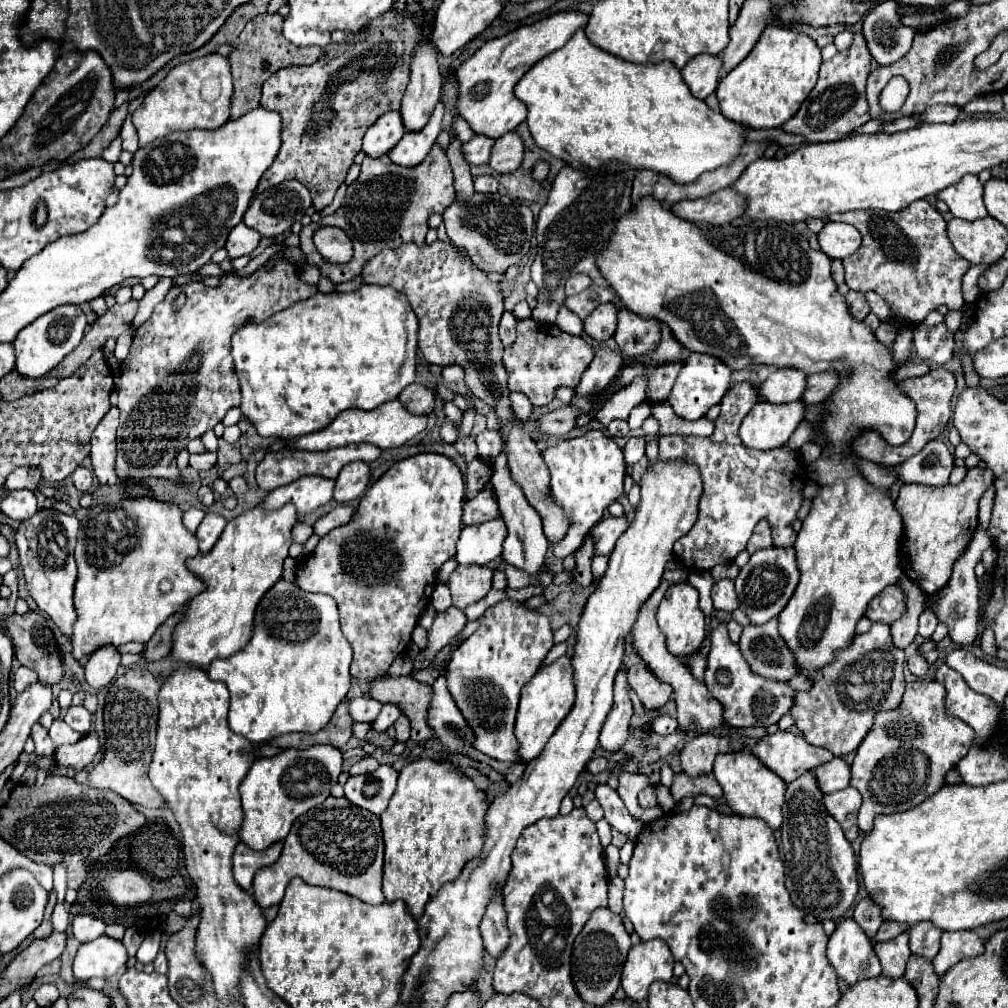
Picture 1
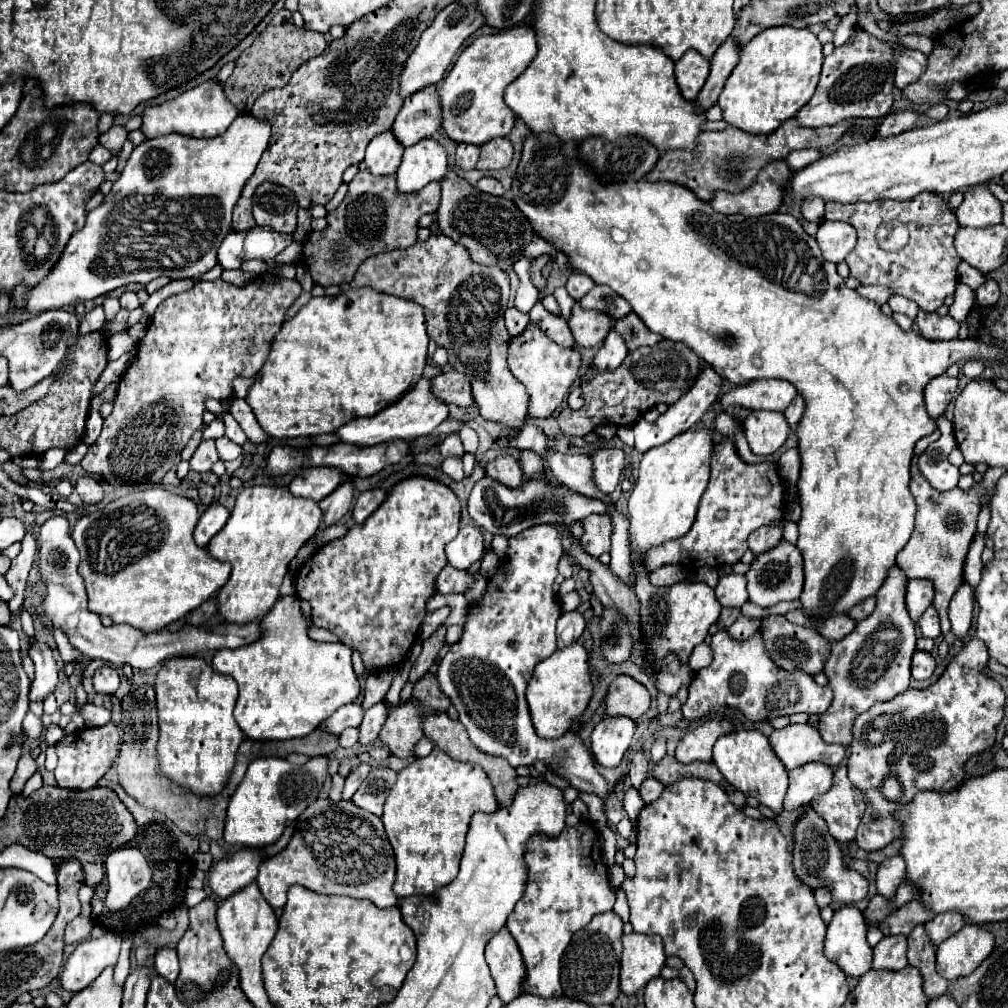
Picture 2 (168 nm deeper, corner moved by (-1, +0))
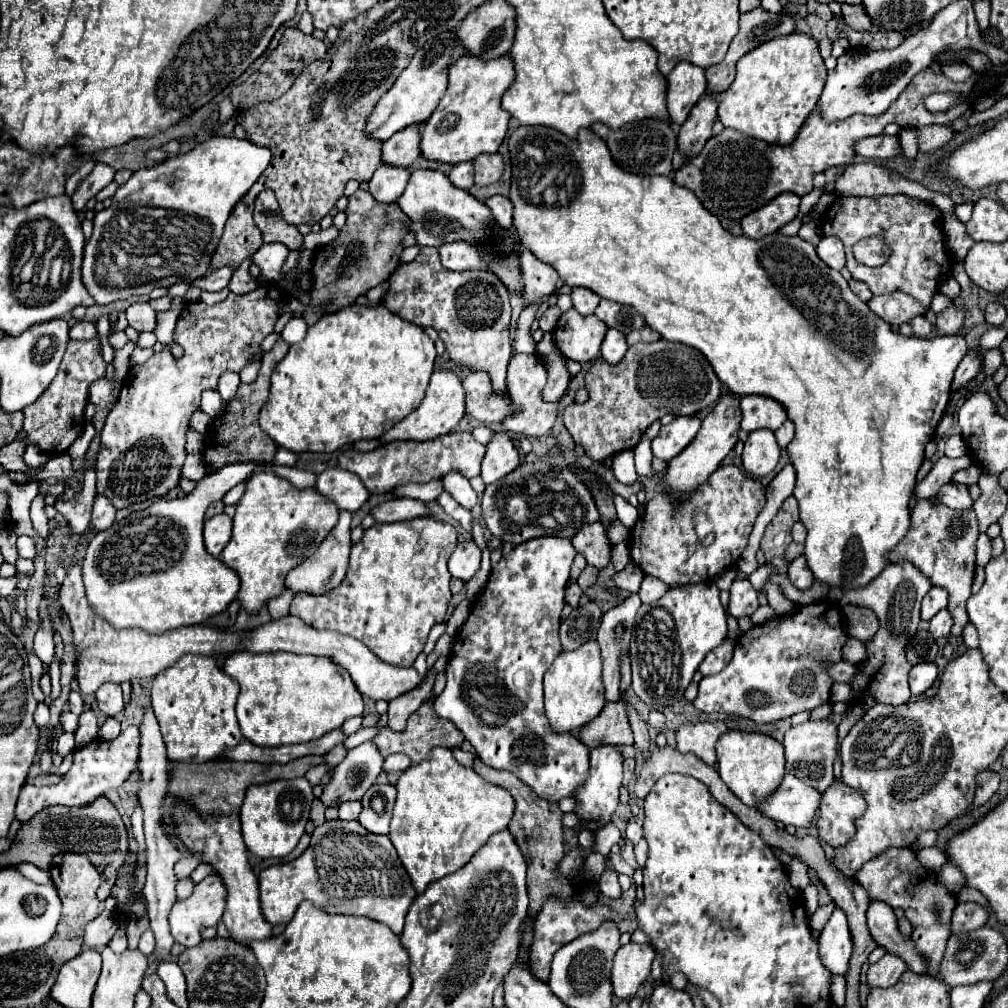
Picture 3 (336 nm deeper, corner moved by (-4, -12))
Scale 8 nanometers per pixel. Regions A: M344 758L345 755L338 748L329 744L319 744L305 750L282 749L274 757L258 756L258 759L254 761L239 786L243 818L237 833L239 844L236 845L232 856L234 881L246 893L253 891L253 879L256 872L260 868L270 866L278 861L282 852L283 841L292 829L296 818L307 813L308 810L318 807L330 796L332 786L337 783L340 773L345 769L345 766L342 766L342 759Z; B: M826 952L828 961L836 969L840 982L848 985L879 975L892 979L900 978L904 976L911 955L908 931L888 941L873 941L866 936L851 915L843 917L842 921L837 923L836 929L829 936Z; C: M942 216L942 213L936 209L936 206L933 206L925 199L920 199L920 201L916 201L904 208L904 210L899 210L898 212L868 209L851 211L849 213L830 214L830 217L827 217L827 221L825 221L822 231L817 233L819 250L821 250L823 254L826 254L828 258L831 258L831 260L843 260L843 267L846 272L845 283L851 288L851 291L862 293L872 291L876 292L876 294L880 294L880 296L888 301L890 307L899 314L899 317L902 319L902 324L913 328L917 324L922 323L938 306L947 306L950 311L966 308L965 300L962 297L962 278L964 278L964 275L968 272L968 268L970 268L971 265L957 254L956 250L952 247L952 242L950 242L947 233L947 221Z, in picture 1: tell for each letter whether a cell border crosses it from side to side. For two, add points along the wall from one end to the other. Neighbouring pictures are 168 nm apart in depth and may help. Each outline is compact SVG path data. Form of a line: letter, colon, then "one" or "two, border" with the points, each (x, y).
A: two, border (239, 843), (244, 843), (257, 850), (265, 849), (278, 841), (282, 843)
B: two, border (873, 941), (873, 951), (879, 962), (881, 974)
C: two, border (827, 221), (849, 223), (860, 235), (859, 246), (842, 259)

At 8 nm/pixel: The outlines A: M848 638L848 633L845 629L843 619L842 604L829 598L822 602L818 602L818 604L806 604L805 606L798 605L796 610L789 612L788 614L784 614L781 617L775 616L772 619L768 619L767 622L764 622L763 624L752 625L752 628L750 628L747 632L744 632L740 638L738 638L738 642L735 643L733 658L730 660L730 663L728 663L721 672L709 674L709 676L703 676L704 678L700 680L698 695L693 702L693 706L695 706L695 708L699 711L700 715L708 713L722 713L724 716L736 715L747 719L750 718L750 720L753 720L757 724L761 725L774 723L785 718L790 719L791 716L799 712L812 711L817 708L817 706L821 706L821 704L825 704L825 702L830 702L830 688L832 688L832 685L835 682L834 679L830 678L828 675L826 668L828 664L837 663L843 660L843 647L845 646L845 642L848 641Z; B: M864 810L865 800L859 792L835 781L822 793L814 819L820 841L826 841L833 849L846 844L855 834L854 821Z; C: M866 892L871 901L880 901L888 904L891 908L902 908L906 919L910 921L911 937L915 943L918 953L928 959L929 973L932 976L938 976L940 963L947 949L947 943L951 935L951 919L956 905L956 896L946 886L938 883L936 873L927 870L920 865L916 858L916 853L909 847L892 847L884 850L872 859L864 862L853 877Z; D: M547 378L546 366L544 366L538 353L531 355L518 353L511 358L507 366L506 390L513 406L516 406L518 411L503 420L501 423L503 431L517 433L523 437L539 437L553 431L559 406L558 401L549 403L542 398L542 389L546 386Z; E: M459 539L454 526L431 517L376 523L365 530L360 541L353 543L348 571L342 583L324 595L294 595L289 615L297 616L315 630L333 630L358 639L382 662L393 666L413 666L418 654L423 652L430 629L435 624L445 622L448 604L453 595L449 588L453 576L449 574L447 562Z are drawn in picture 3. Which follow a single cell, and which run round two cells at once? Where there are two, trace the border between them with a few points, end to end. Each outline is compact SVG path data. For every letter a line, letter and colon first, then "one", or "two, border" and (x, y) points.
A: one
B: one
C: one
D: one
E: one

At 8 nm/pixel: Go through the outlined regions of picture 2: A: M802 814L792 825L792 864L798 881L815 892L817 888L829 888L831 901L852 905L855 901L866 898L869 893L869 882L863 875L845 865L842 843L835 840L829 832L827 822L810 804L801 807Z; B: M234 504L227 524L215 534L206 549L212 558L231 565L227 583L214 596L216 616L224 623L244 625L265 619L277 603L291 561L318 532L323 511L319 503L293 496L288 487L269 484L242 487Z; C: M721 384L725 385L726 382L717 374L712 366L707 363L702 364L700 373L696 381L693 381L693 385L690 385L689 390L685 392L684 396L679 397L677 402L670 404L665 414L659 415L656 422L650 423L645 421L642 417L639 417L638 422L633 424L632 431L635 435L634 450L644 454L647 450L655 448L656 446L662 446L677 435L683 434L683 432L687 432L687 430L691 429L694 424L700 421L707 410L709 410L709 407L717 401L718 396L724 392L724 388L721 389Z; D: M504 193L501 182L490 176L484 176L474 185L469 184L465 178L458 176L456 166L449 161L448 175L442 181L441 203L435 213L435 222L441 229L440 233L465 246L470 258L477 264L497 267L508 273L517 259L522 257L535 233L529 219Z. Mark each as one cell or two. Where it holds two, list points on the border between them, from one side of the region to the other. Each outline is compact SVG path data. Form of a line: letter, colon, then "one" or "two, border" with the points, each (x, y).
A: one
B: one
C: one
D: two, border (473, 186), (492, 195), (503, 195)

